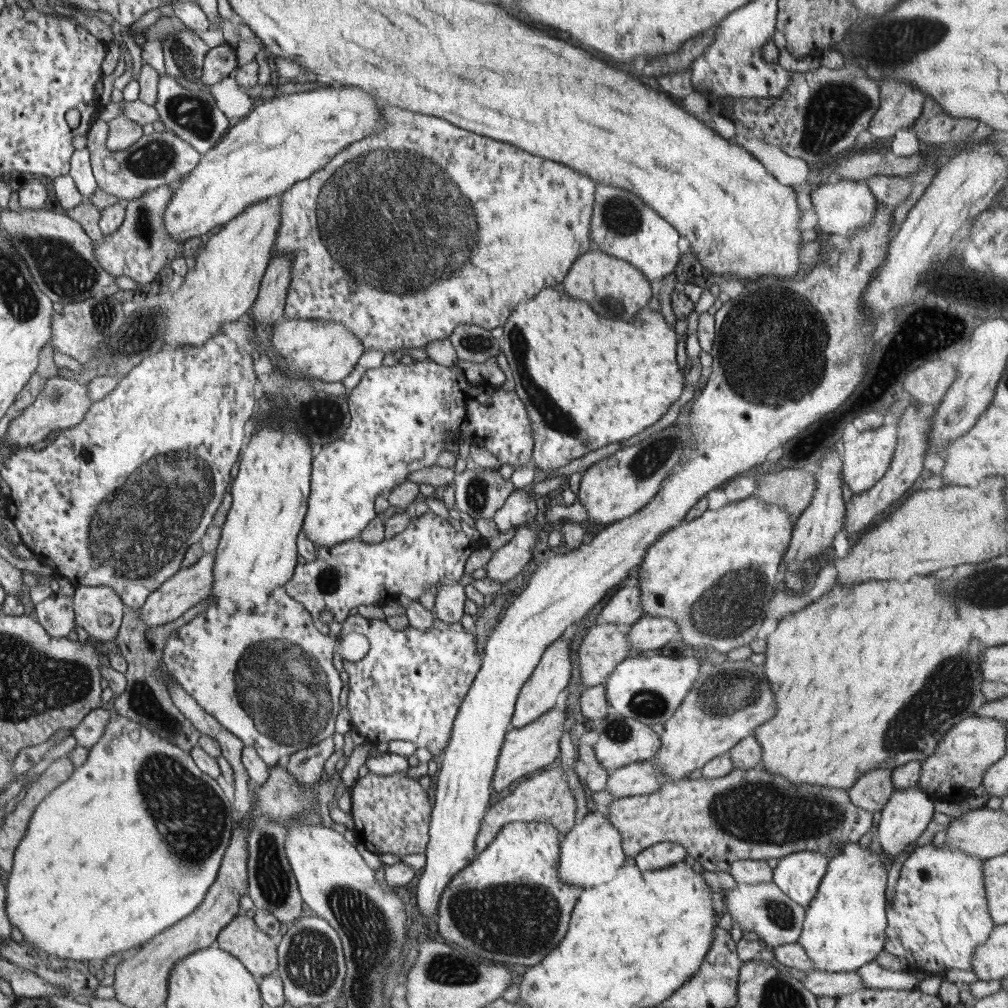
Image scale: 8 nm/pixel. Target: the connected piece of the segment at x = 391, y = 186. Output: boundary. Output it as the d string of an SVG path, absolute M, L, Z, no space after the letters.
M383 100L378 102L384 104L380 108L382 122L385 125L383 130L373 132L367 138L346 147L326 167L321 168L309 179L293 184L292 188L281 195L283 220L275 240L274 251L270 253L270 260L273 261L276 256L286 256L286 254L292 258L292 280L285 304L285 314L288 319L320 319L342 323L362 340L366 350L382 350L385 353L395 350L399 353L402 348L420 348L429 342L449 338L455 328L462 324L480 326L489 331L497 326L504 326L514 310L514 304L522 300L530 300L542 288L562 282L574 261L591 250L590 229L596 183L588 175L580 174L565 164L526 152L510 143L482 136L481 133L470 132L469 129L458 128L458 125L441 117L394 108L385 104Z

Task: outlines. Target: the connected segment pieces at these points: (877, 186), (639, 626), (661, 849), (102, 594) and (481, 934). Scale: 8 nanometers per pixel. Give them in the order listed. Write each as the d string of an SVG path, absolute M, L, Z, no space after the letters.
M897 175L871 176L864 181L872 189L879 202L883 202L893 209L900 206L912 192L912 183L909 178L898 177Z
M644 615L632 625L627 637L633 650L639 652L661 649L679 632L679 624L670 617Z
M656 843L637 854L636 865L641 871L672 867L688 856L688 850L678 843Z
M79 586L69 600L70 626L82 626L90 638L114 640L118 634L124 602L109 586Z
M508 823L485 851L477 855L453 880L439 904L438 939L455 943L476 956L500 964L536 966L566 937L572 911L582 887L563 883L559 877L559 848L566 834L550 823Z

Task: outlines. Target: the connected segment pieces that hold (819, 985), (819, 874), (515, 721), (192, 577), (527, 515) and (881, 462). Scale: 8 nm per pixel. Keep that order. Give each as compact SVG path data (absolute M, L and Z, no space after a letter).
M805 972L806 979L802 982L806 990L818 996L840 997L864 989L860 974L852 972Z
M802 851L780 858L773 870L773 882L800 906L808 907L827 871L830 856Z
M572 637L559 639L559 641L550 644L544 651L540 662L530 678L524 683L516 699L516 708L512 715L510 730L525 727L526 724L534 722L554 708L558 694L567 688L570 678L572 678L572 644L574 644Z
M216 550L203 553L203 555L189 567L183 566L172 579L168 579L146 600L140 608L141 617L150 626L165 625L180 616L184 616L190 608L208 599L215 583L215 560L217 560Z
M529 489L514 490L492 520L498 532L506 533L518 525L535 520L537 512L536 496Z
M897 424L882 425L874 430L862 431L856 440L844 442L844 459L841 461L842 484L847 484L854 496L870 490L888 471L897 447Z

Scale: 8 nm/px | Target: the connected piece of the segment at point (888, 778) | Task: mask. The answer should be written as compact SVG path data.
M874 769L862 775L848 790L851 801L874 813L882 810L895 791L893 769Z

